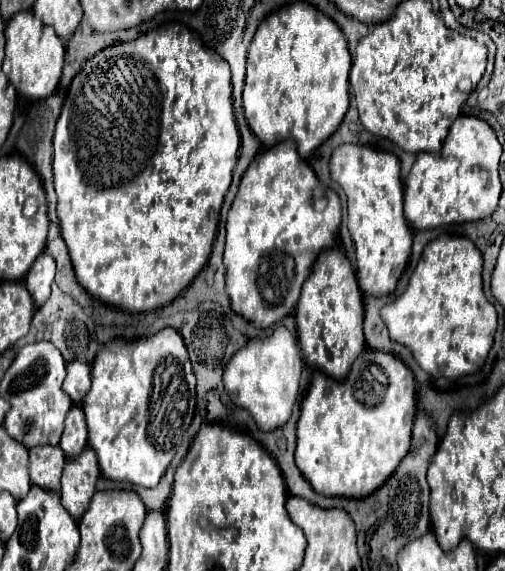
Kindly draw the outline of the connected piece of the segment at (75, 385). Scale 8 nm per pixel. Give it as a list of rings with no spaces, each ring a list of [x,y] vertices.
[[[72,361],[66,365],[66,373],[68,375],[64,381],[64,391],[76,405],[80,405],[90,389],[90,365],[82,361]]]

